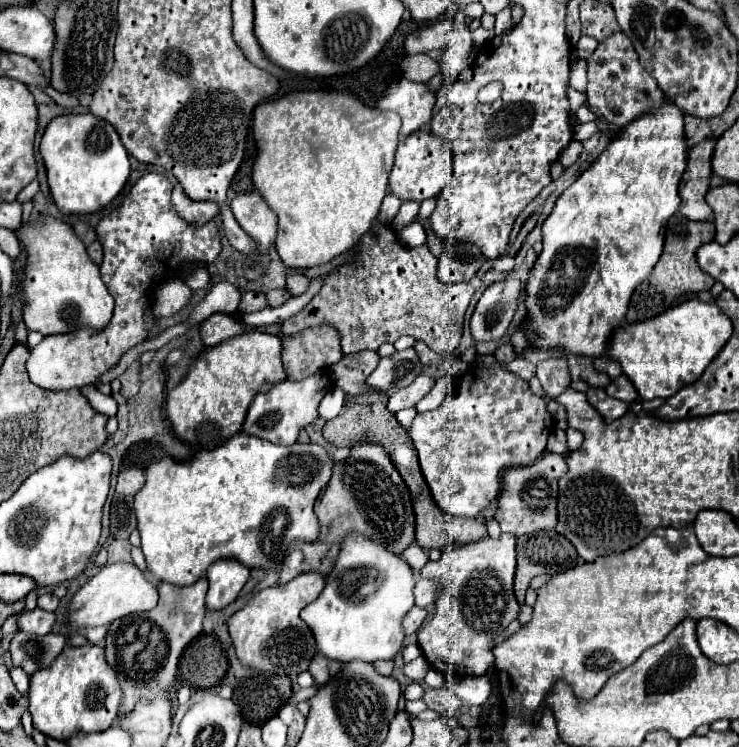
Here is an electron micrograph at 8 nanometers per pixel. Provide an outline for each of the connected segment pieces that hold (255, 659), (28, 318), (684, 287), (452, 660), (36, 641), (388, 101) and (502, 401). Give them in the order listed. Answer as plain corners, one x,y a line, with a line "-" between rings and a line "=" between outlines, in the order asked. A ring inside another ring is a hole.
308,572
300,574
288,584
264,588
254,594
254,598
228,620
230,638
236,648
238,660
244,666
278,676
298,676
300,672
308,670
316,654
316,642
312,630
300,618
300,610
312,600
316,600
324,586
326,580
322,574
=
54,218
42,224
28,224
16,230
28,252
26,282
24,282
24,310
22,318
28,330
44,336
68,334
78,328
92,328
100,332
112,318
112,296
100,278
98,266
88,258
84,244
76,238
74,230
=
674,214
668,222
666,228
666,242
664,242
664,252
660,256
660,262
656,266
656,270
660,274
652,274
646,282
642,282
630,300
630,308
626,314
628,322
640,322
640,320
648,320
654,316
660,316
662,312
666,312
670,308
670,302
686,292
700,292
700,290
710,290
714,280
704,274
696,262
696,250
706,244
712,242
716,234
714,222
692,222
688,218
684,218
682,214
=
502,534
498,540
484,538
466,546
446,546
438,562
428,562
420,576
440,578
444,592
436,600
436,612
430,622
418,630
418,644
428,664
447,674
458,670
464,676
482,676
494,666
492,646
502,630
520,614
514,598
512,580
516,568
516,536
=
16,632
10,644
10,654
14,666
20,666
28,676
42,668
50,668
66,646
66,636
62,634
28,634
=
398,80
392,82
386,92
376,102
378,110
392,110
402,118
402,138
428,128
432,120
434,108
434,94
428,90
426,84
=
468,370
460,380
460,392
446,396
446,400
432,412
416,414
410,438
418,452
420,470
430,486
432,498
452,516
474,518
488,502
500,494
502,472
510,466
526,466
528,460
536,460
544,448
548,434
555,428
544,400
530,392
528,382
506,370

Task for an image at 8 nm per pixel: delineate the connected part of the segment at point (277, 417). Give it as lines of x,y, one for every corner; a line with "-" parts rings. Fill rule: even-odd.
318,372
318,374
298,380
298,382
292,382
292,380
278,382
272,390
262,392
252,400
246,420
242,424
242,432
268,440
272,444
290,446
296,442
298,432
318,418
318,404
330,388
332,388
332,384
328,382
328,376
324,376
324,372

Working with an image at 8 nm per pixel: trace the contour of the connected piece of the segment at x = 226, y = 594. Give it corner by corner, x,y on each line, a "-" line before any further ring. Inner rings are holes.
216,562
208,570
210,590
206,596
206,606
210,610
222,610
230,606
238,598
248,578
250,570
246,570
246,566
238,566
236,562

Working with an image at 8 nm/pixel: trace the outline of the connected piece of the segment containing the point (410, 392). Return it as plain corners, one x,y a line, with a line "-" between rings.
420,374
410,386
406,386
406,388
402,388
402,390
398,390
396,394
390,396
390,400
388,400
388,410
390,410
392,414
396,414
396,412
400,412
400,410
404,410
404,408
416,406
416,402
422,400
422,398
432,390
434,382
436,382
436,380
434,380
432,376

